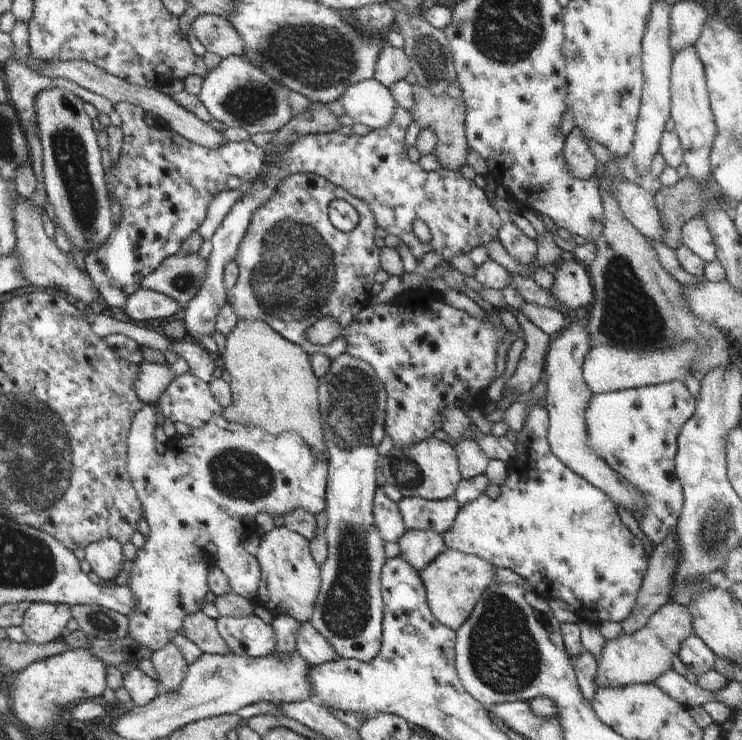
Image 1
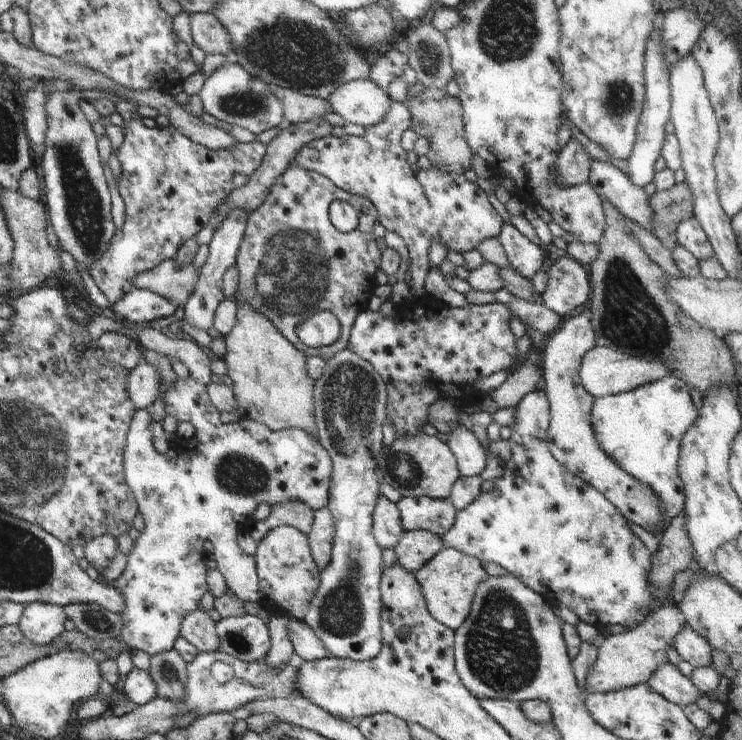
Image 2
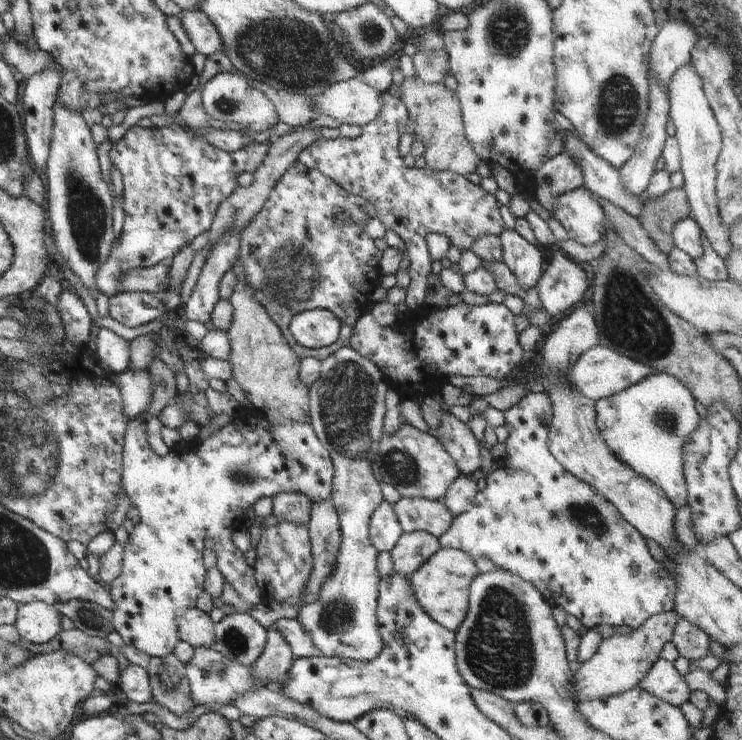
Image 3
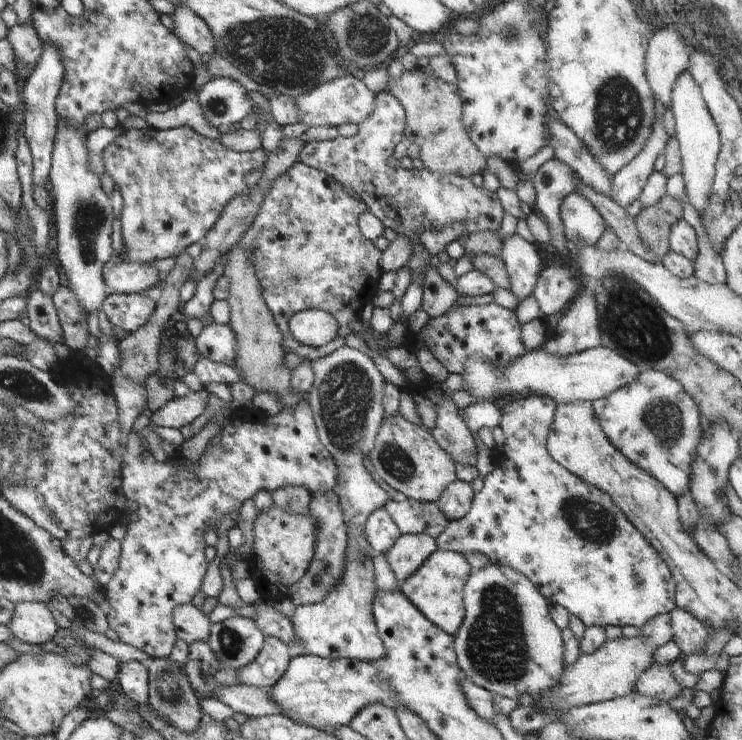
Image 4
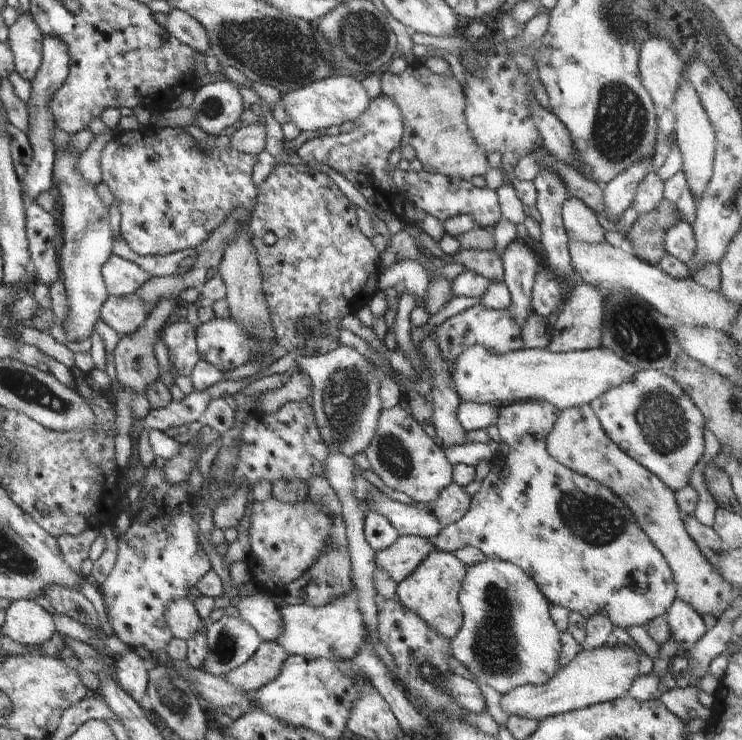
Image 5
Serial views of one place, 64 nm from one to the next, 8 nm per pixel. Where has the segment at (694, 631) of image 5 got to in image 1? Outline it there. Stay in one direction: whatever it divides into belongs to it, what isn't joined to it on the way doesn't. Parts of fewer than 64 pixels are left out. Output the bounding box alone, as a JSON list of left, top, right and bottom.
[679,634,716,677]

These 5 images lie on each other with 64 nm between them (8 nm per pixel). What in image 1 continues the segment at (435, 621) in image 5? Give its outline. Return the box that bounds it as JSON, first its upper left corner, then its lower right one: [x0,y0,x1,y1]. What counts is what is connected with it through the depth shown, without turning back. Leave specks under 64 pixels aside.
[419,548,496,631]

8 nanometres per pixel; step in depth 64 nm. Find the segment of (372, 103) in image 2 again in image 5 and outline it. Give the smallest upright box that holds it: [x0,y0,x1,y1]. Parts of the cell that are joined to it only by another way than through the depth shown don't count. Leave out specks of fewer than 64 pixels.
[282,75,371,130]

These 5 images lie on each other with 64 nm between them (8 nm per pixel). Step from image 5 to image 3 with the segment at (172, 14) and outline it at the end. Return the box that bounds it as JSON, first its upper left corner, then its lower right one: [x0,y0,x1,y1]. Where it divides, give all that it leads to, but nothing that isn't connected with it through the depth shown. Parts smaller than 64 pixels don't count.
[179,9,223,58]

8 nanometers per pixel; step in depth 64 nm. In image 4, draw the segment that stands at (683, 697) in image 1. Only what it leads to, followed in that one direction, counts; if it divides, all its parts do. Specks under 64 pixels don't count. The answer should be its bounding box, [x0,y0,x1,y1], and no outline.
[633,662,683,704]

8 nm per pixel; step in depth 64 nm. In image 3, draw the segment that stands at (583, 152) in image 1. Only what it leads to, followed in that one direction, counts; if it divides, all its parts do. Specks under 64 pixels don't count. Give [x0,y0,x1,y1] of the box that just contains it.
[531,151,584,216]

